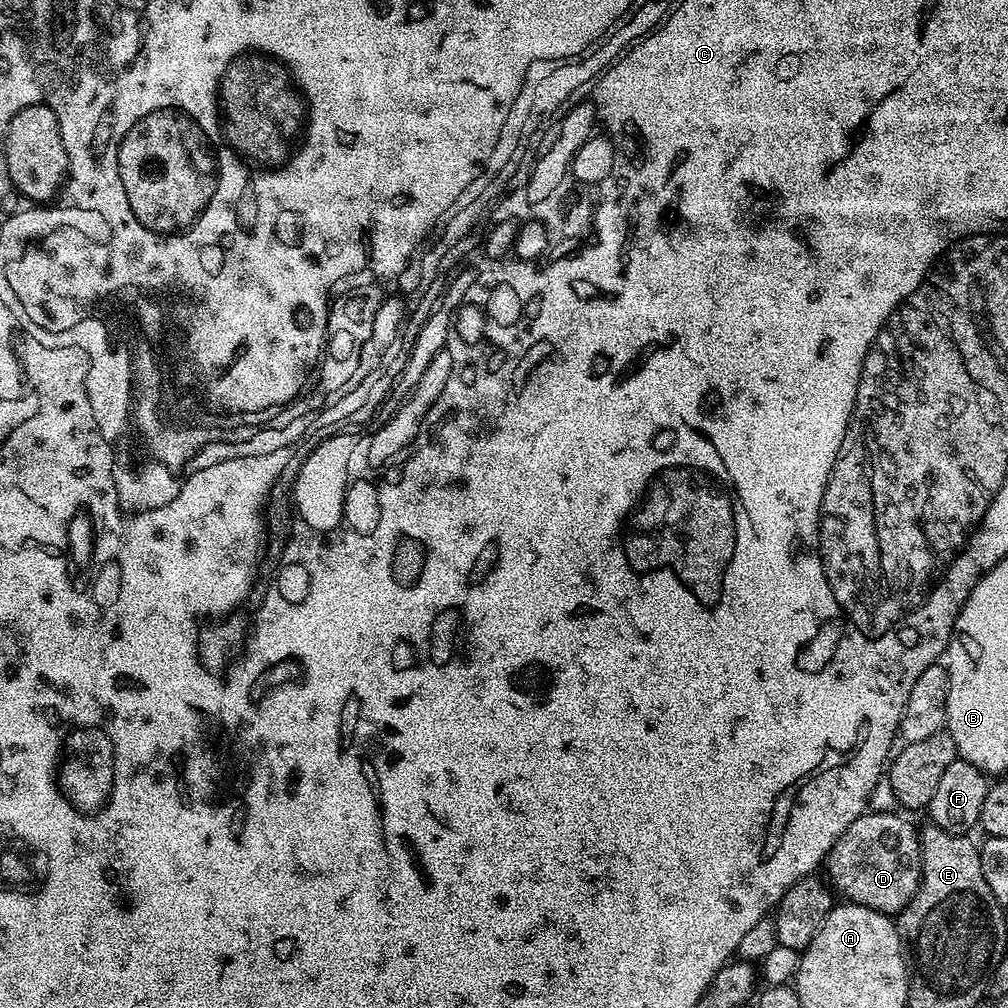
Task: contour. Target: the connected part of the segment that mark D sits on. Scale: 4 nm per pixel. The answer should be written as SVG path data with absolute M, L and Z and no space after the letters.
M867 811L854 818L850 826L834 842L826 861L827 883L837 897L850 904L861 904L870 910L878 910L884 916L895 917L912 901L920 885L920 833L917 825L912 825L899 811L878 813Z

